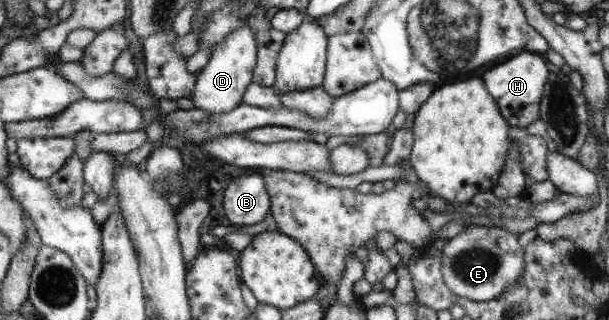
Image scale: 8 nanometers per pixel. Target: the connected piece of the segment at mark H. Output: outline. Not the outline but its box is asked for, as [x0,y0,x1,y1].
[482,52,550,129]

